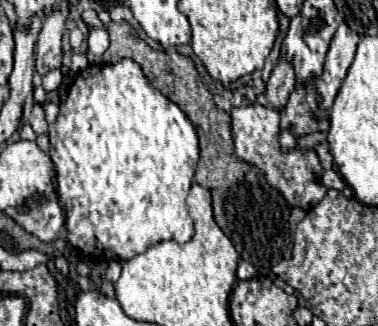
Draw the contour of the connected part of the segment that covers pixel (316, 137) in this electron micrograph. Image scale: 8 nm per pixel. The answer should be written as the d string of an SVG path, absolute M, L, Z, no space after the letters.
M315 132L315 134L309 134L309 136L303 136L303 138L299 140L299 148L309 150L309 148L313 148L317 142L323 142L323 140L327 140L327 134L321 134L321 132Z

